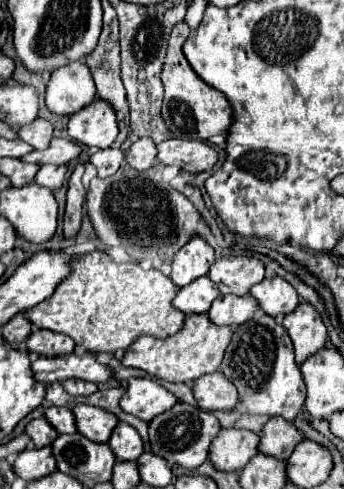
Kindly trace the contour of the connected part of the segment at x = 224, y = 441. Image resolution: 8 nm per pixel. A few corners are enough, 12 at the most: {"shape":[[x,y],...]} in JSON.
{"shape":[[220,430],[210,446],[218,470],[242,470],[258,452],[250,430]]}

